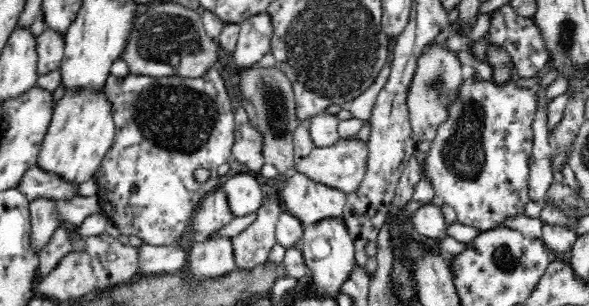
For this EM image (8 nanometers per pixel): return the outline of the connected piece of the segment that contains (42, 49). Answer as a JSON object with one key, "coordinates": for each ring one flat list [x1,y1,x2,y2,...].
{"coordinates":[[46,27,44,32,36,38,36,50,39,57,38,74,45,75,60,68,65,56,64,33]]}

